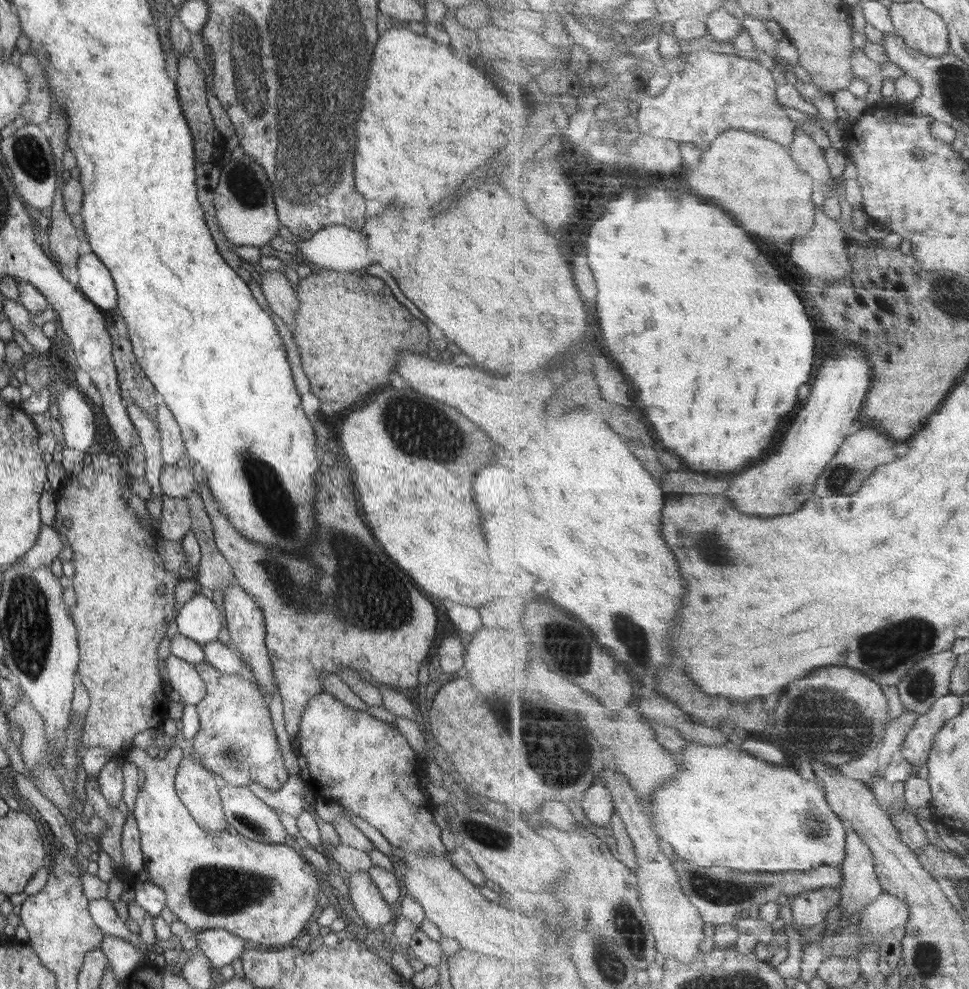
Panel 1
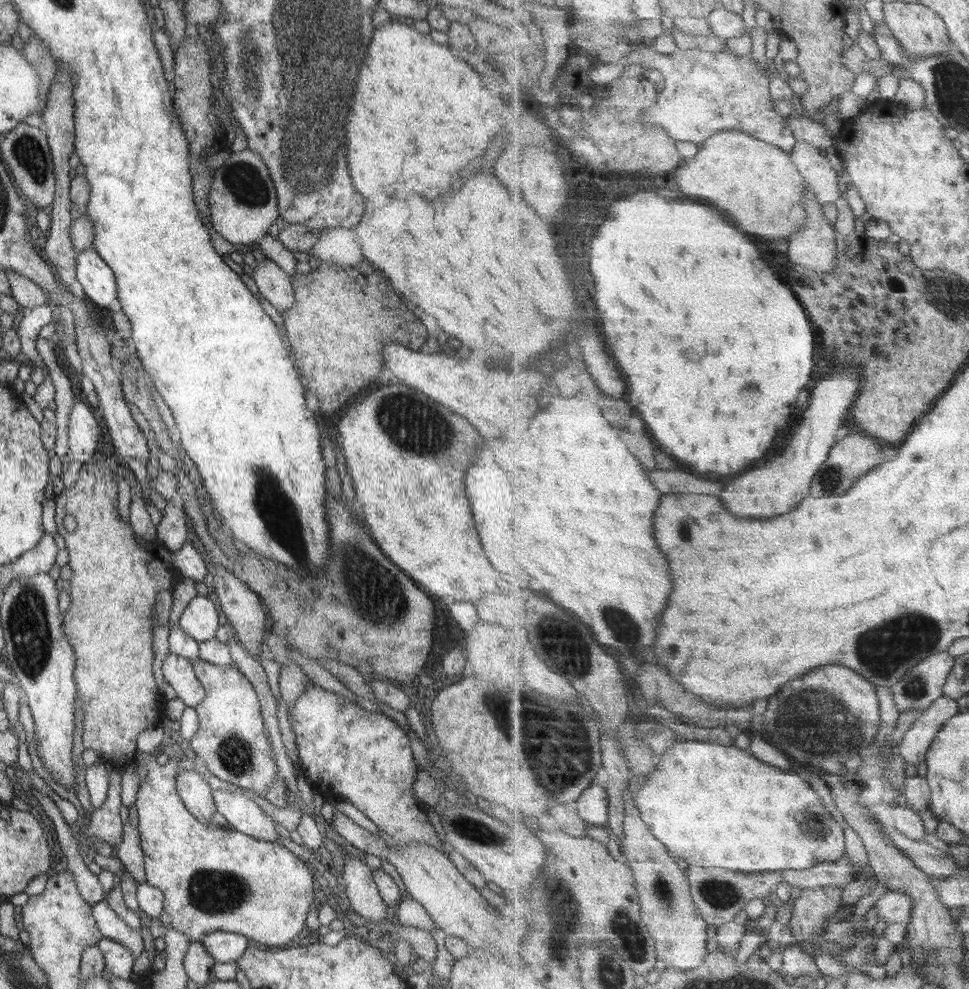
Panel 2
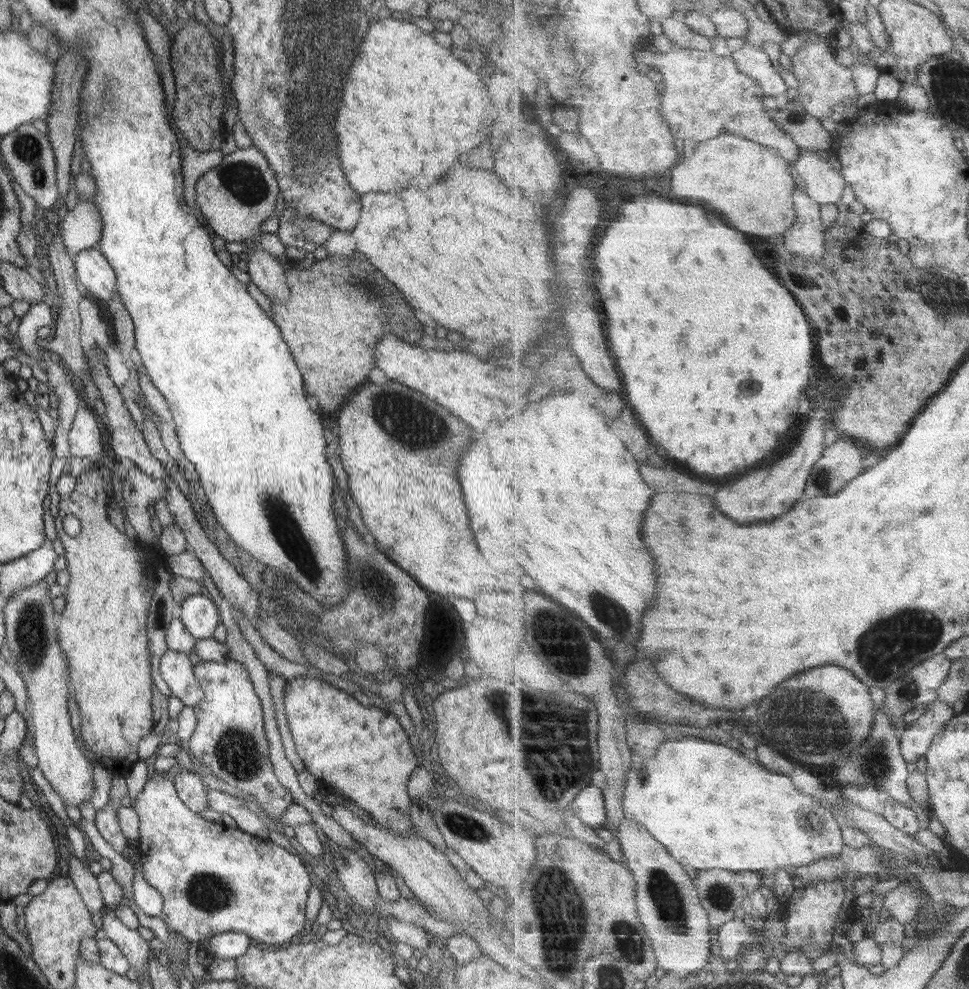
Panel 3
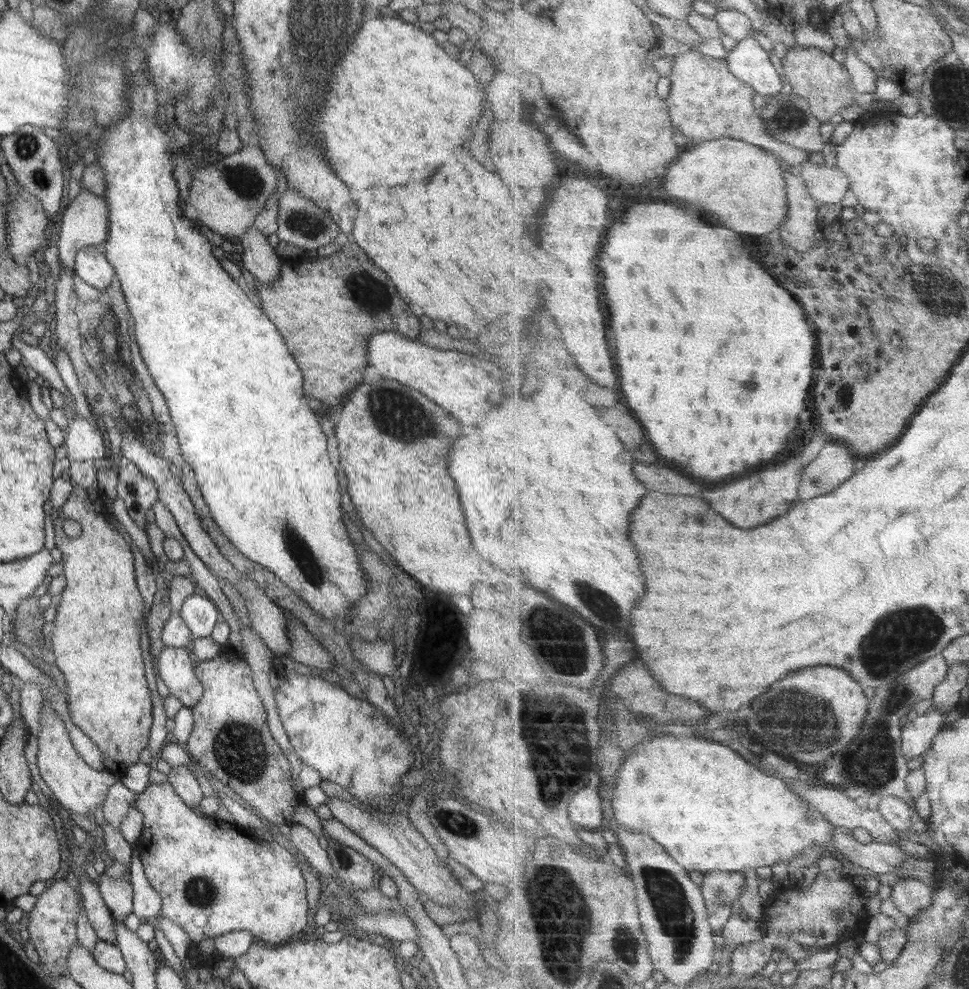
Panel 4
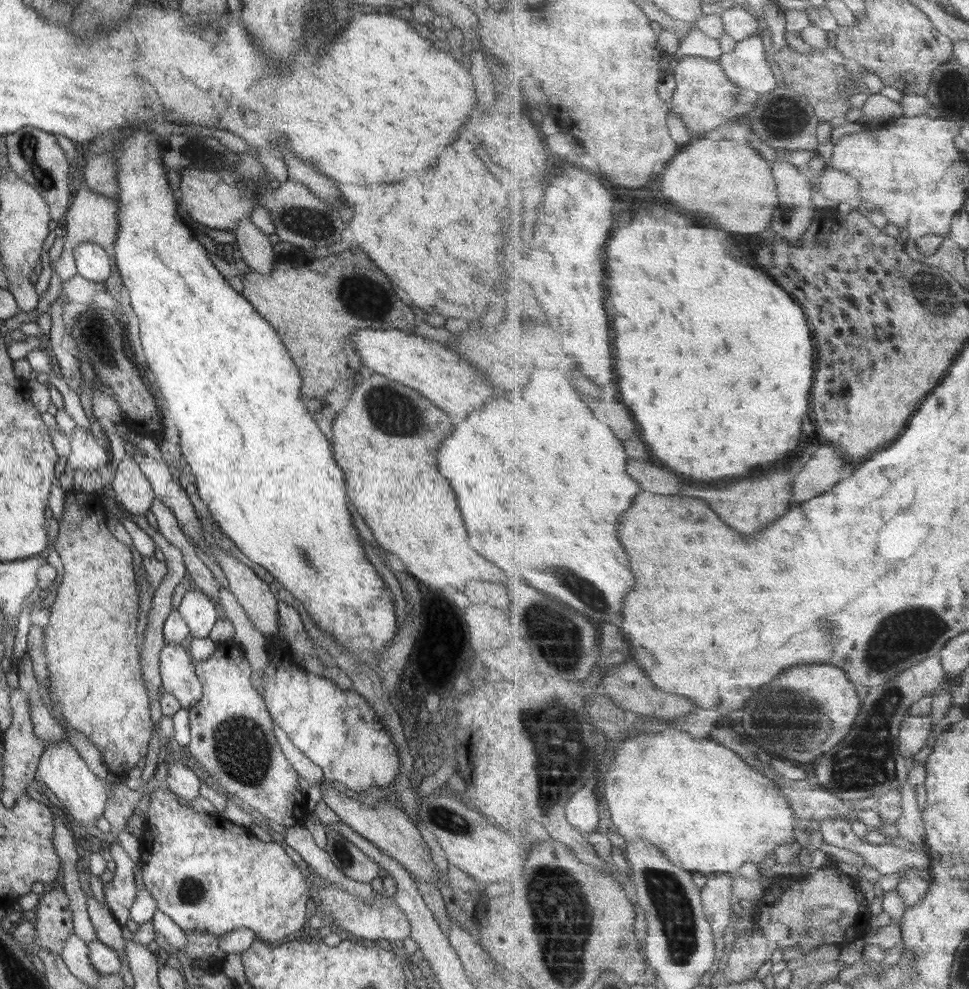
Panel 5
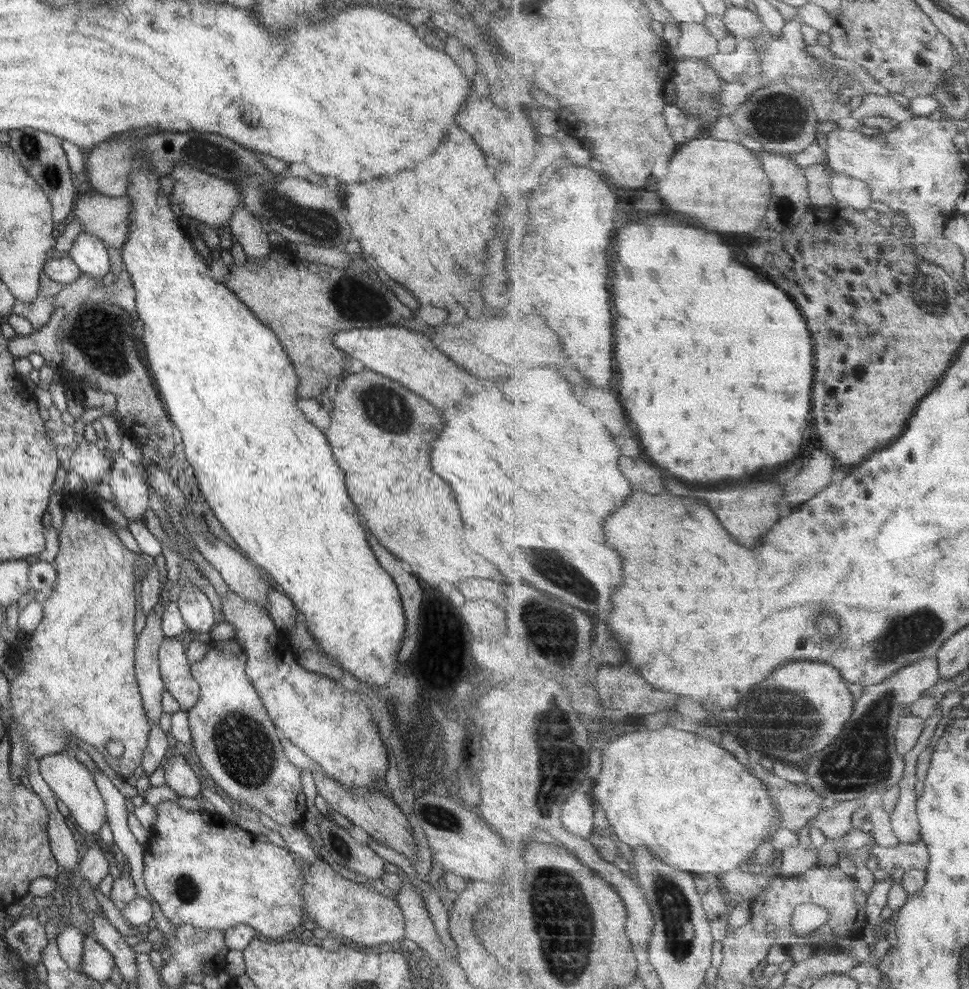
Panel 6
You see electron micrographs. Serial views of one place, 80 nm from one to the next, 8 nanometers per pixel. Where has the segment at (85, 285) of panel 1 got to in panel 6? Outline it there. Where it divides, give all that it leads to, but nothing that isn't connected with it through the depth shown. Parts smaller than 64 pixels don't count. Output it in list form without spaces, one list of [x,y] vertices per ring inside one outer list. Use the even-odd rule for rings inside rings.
[[[79,233],[68,250],[68,256],[83,275],[102,278],[109,272],[109,260],[103,242],[91,235]]]

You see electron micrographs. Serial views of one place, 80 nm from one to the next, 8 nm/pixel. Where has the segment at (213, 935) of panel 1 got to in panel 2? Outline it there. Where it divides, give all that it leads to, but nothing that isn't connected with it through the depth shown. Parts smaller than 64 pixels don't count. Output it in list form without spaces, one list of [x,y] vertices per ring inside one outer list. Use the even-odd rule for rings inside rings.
[[[221,931],[204,934],[200,943],[214,962],[221,964],[236,961],[248,946],[245,936]]]

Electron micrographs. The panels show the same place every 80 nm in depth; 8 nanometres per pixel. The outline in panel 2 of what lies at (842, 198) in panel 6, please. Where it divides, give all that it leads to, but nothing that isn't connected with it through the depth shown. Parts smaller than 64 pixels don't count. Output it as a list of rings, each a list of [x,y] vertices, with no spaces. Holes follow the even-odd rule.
[[[796,141],[791,154],[792,162],[808,183],[811,195],[815,195],[821,204],[839,200],[843,183],[824,151],[805,141]]]

